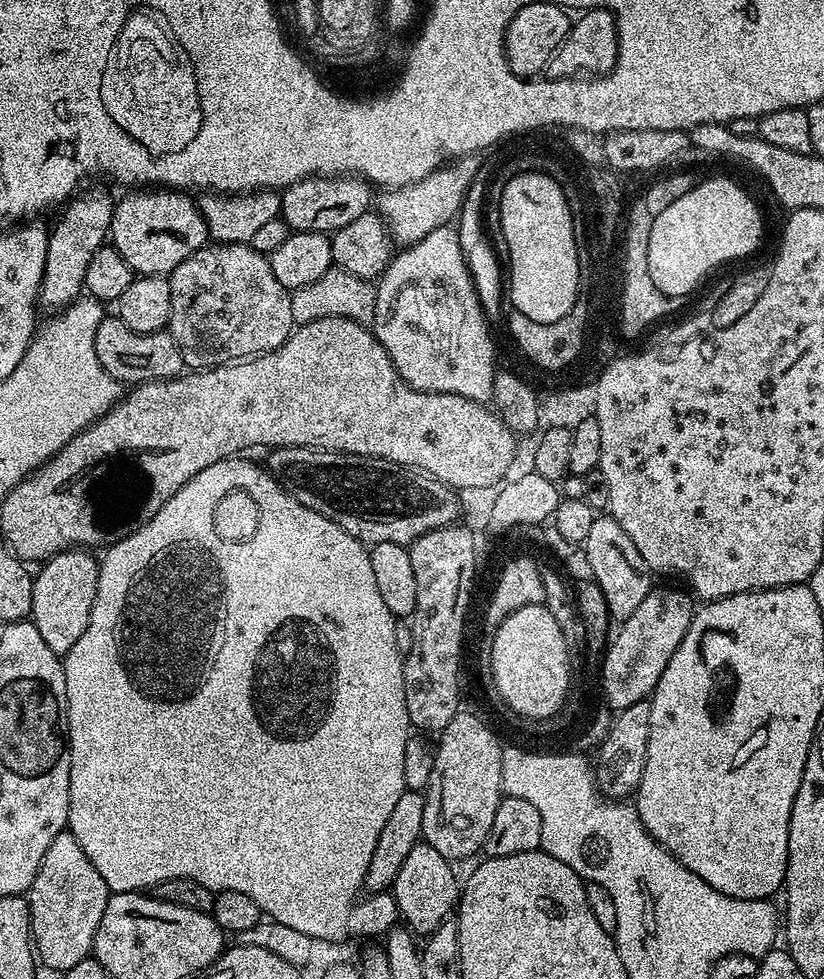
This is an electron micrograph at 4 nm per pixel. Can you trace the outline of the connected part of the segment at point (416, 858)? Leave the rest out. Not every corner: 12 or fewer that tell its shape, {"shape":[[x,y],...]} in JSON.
{"shape":[[416,844],[390,891],[399,919],[427,938],[462,884],[434,846]]}

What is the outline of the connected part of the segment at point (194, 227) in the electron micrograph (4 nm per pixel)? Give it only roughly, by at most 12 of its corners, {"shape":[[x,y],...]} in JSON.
{"shape":[[180,190],[115,201],[111,247],[133,273],[167,276],[209,243]]}

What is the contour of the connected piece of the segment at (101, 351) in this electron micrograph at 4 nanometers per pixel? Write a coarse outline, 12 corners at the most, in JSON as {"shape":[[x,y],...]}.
{"shape":[[105,315],[94,350],[124,386],[186,368],[168,331],[138,334]]}

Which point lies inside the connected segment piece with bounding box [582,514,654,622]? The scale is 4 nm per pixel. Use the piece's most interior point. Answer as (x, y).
(615, 563)

